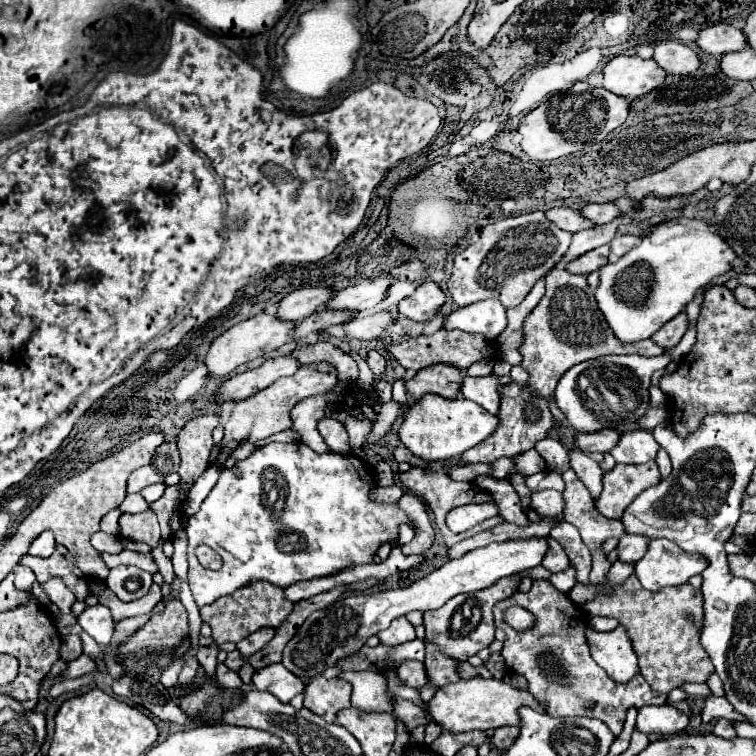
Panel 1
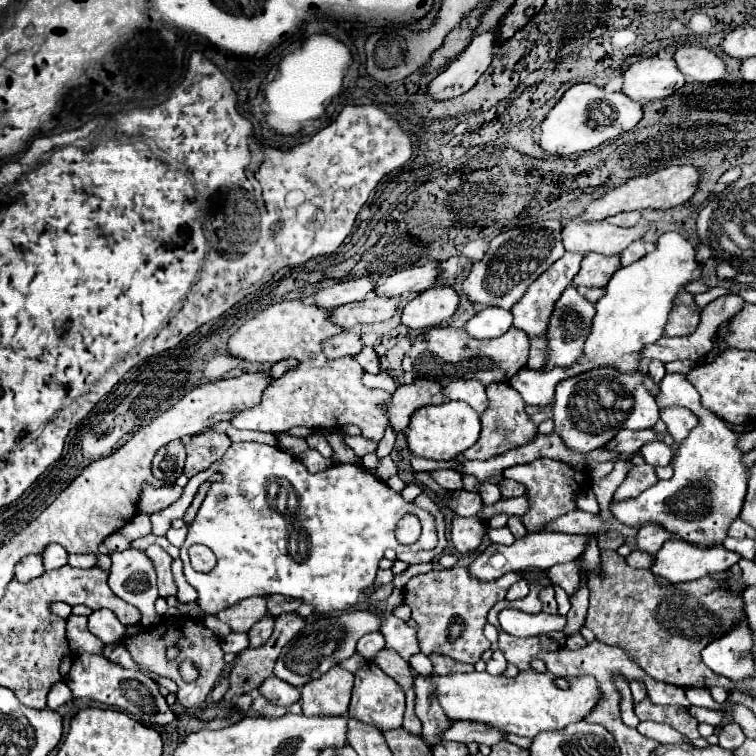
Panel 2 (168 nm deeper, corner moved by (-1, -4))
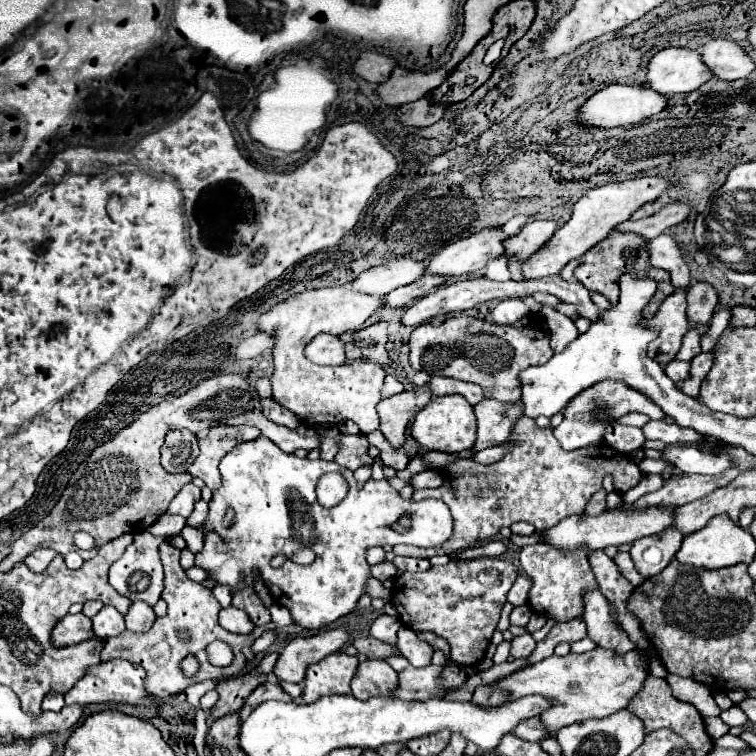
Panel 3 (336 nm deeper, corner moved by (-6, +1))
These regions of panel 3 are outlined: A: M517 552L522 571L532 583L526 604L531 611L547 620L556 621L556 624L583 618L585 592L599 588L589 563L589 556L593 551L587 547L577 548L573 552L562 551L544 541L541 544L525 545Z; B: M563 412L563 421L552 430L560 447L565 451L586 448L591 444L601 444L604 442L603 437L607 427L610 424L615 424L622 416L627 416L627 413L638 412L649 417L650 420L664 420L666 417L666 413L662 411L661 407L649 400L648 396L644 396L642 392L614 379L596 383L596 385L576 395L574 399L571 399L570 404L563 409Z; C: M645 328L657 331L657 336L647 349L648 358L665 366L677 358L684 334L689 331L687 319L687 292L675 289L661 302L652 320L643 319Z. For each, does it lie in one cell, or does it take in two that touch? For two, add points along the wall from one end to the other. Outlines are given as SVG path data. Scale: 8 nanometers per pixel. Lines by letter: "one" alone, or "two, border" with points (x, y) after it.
A: one
B: one
C: one

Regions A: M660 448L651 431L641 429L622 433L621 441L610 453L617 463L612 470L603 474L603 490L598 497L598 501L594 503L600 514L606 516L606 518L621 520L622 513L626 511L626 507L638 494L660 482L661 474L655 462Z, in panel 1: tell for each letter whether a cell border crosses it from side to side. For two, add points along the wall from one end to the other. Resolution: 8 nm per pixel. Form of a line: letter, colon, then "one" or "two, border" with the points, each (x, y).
A: two, border (654, 461), (635, 463), (617, 463)

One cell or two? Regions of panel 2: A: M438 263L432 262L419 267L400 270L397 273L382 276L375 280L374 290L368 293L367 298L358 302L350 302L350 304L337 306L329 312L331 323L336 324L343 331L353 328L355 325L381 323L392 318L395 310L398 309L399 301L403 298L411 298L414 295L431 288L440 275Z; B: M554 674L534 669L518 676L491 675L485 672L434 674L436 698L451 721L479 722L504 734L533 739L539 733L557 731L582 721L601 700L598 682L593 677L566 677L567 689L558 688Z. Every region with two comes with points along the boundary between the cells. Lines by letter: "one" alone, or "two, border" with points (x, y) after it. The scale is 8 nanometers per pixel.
A: two, border (367, 298), (379, 296), (397, 298), (399, 300)
B: one

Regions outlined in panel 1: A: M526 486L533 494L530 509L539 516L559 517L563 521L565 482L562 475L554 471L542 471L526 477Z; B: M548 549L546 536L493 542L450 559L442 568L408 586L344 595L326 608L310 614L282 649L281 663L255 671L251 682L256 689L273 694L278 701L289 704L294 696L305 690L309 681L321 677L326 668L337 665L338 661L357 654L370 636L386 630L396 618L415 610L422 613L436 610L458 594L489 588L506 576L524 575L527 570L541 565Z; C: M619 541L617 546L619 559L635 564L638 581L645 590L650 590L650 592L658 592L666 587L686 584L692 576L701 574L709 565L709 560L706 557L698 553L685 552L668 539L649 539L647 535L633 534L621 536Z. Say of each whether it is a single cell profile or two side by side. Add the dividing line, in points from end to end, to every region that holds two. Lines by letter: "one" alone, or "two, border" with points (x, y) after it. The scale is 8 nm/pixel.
A: two, border (533, 493), (543, 489), (555, 489), (561, 493)
B: two, border (280, 663), (293, 673), (305, 684)
C: two, border (649, 539), (645, 553), (634, 563)

